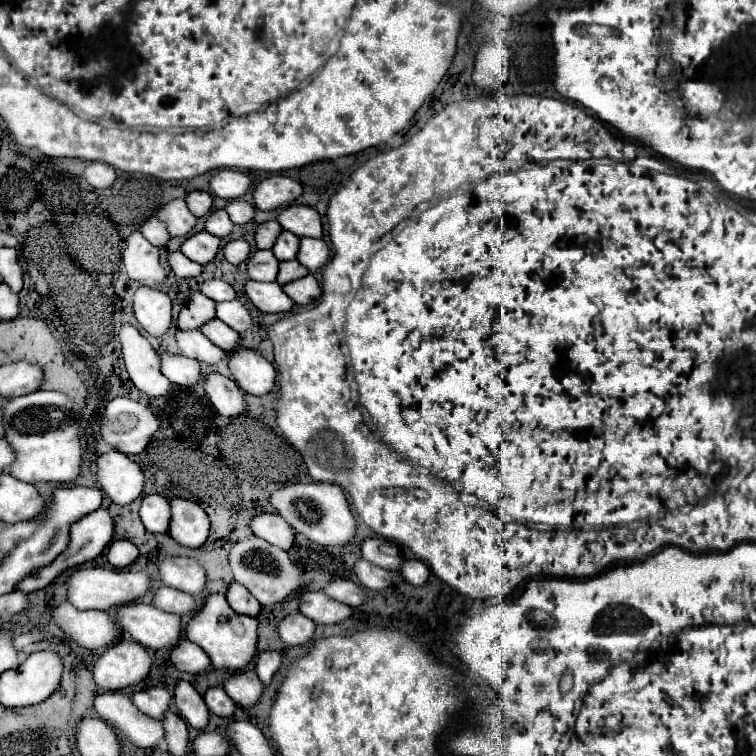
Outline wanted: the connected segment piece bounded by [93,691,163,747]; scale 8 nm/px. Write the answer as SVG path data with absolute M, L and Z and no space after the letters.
M107 691L97 695L93 707L99 719L109 723L119 735L137 747L155 747L163 739L161 721L139 713L139 709L131 705L131 699L121 691Z

